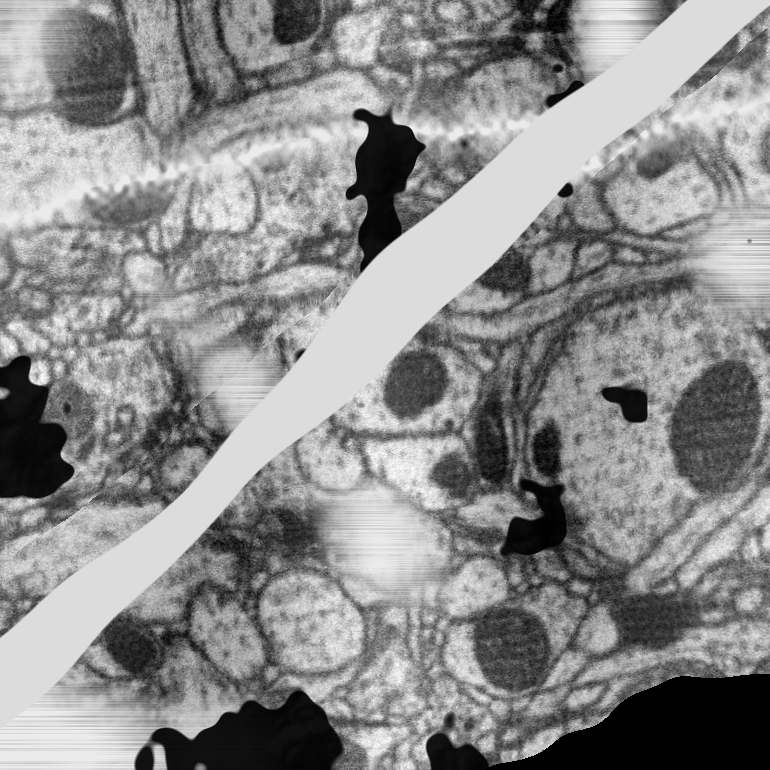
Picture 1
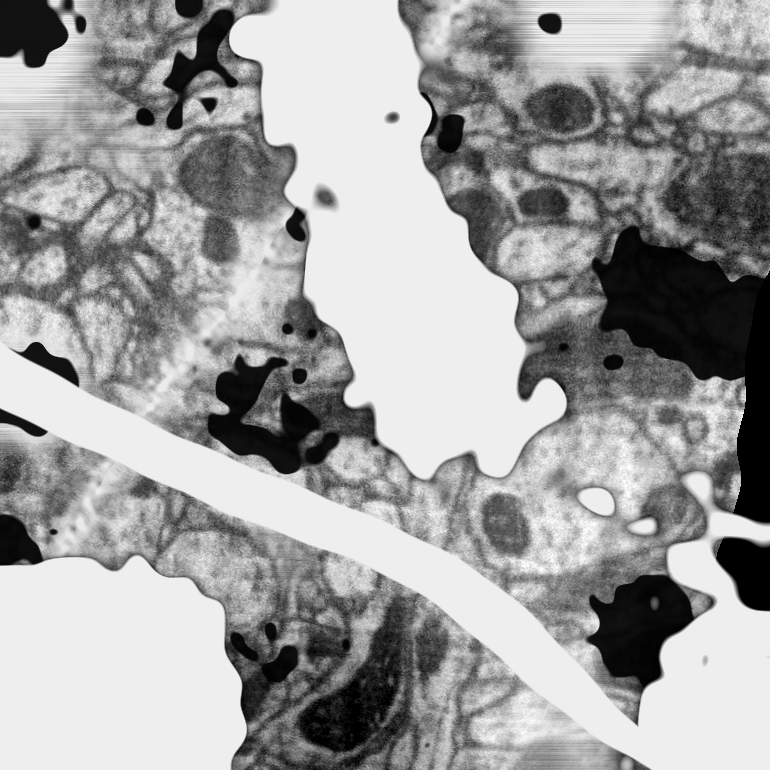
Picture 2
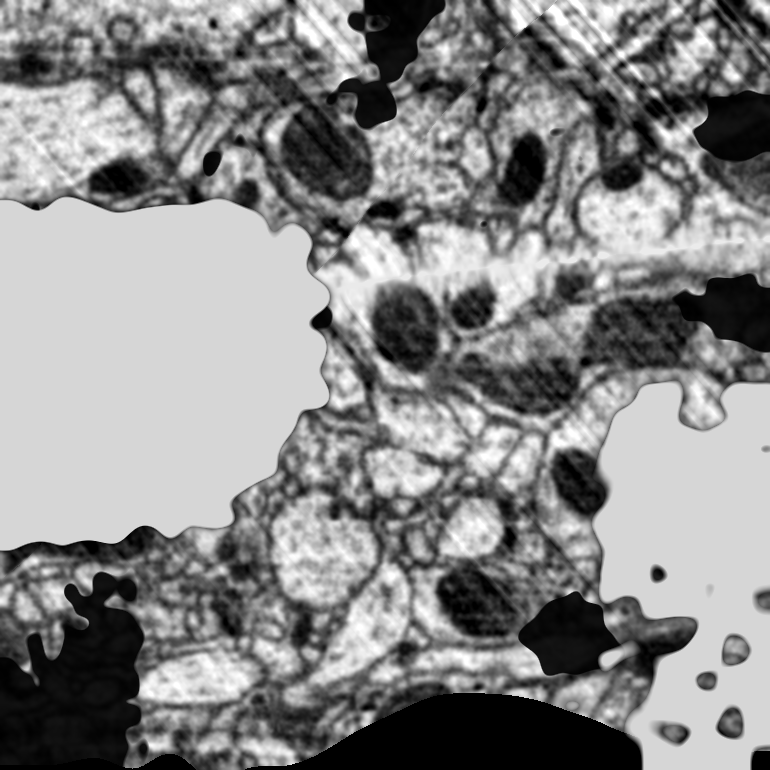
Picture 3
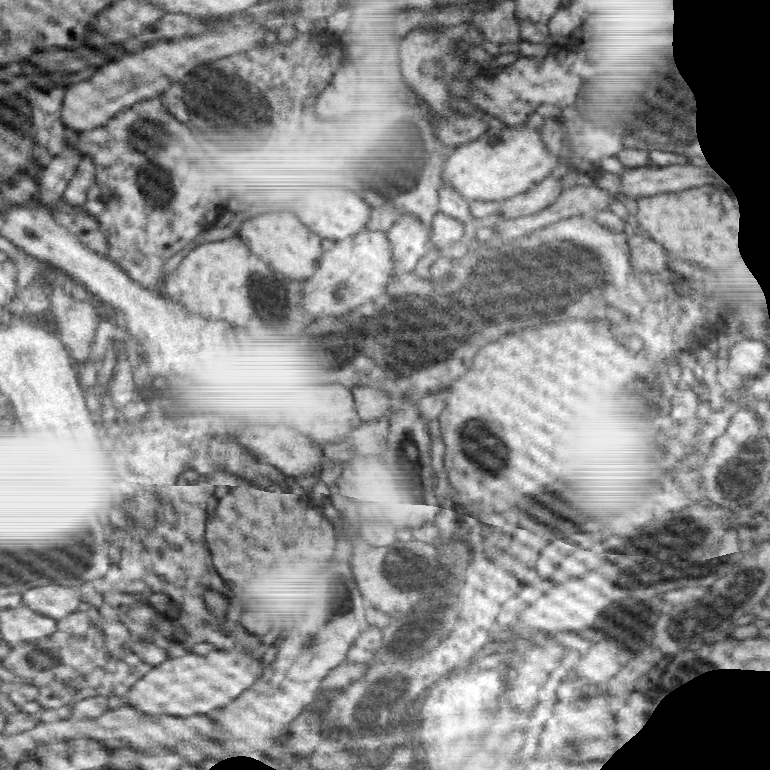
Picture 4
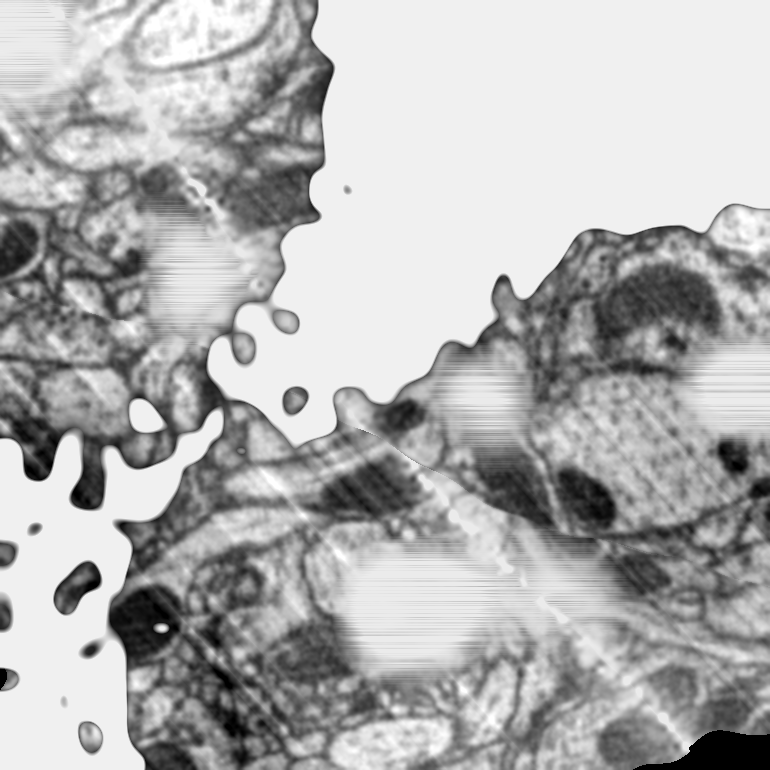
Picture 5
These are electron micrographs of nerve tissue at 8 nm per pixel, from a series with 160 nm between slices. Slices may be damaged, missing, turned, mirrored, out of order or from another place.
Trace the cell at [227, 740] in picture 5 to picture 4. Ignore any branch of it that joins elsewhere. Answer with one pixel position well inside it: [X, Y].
[53, 664]

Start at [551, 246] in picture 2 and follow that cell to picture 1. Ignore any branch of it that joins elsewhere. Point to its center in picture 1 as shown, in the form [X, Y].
[666, 186]

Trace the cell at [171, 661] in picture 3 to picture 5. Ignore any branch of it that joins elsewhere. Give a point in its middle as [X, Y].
[379, 747]

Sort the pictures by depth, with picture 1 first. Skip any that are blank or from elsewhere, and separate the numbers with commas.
1, 3, 4, 2, 5

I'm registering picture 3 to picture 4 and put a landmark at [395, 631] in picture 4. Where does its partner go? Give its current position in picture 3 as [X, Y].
[435, 647]

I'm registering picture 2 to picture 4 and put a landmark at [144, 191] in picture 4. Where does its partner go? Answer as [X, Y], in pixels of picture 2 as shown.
[200, 229]

